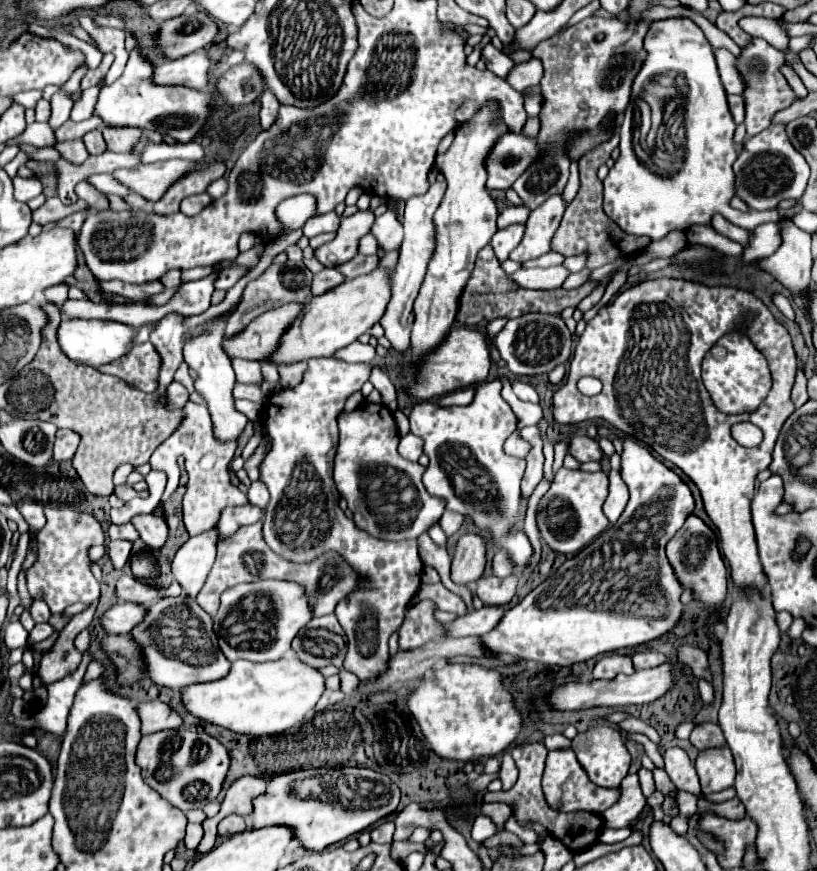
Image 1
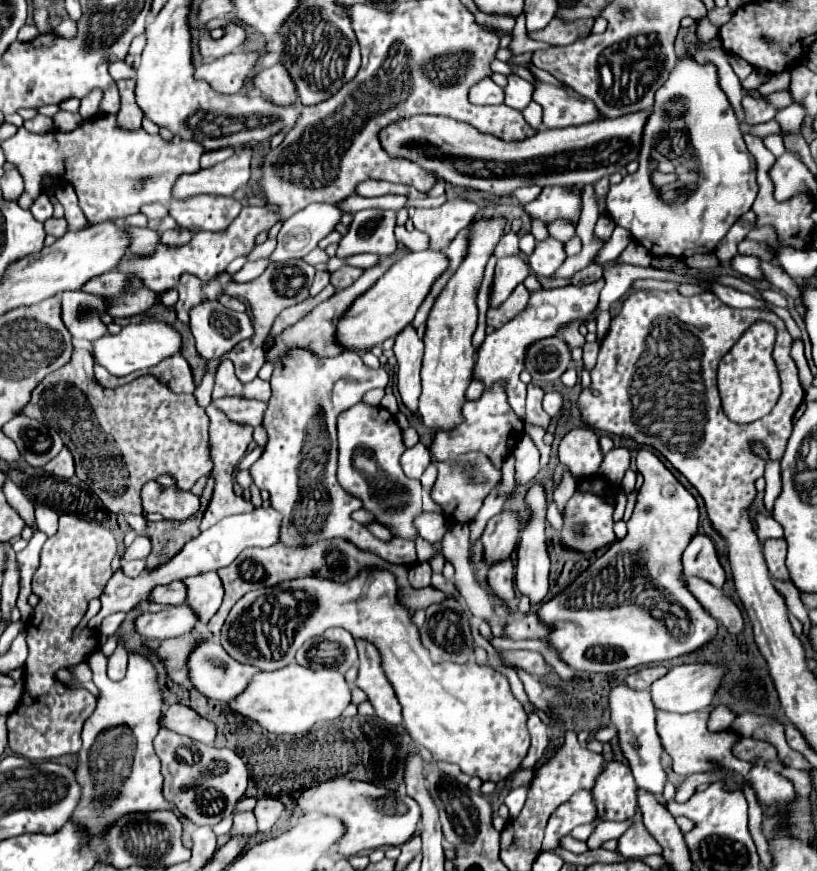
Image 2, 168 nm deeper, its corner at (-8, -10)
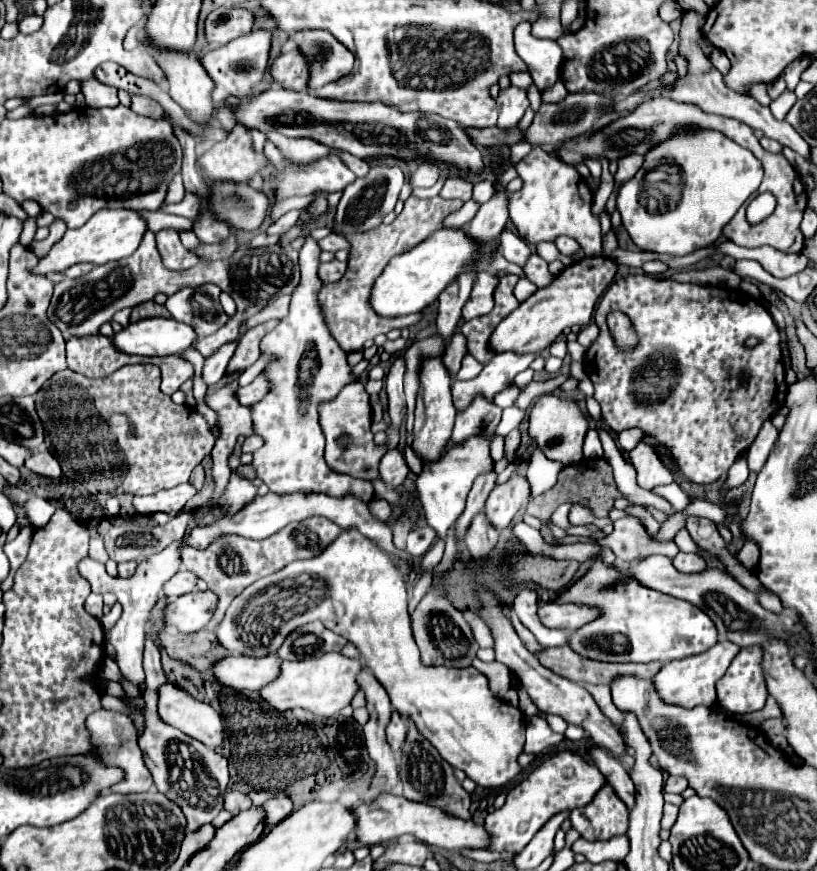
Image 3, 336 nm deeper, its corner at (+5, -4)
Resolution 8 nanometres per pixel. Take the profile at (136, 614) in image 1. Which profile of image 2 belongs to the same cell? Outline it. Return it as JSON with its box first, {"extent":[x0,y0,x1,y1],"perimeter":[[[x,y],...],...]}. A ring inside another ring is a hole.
{"extent":[136,605,200,639],"perimeter":[[[188,605],[162,609],[156,613],[142,613],[136,619],[136,629],[146,639],[170,639],[192,633],[200,625],[196,611]]]}

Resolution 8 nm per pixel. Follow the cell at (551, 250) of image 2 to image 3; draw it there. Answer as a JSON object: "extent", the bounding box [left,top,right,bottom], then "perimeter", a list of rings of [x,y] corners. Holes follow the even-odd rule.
{"extent":[523,253,553,287],"perimeter":[[[531,253],[523,269],[525,269],[527,279],[529,279],[531,283],[535,283],[537,287],[545,287],[545,285],[549,285],[551,279],[553,279],[553,275],[551,275],[549,269],[547,269],[547,261],[545,261],[539,253]]]}

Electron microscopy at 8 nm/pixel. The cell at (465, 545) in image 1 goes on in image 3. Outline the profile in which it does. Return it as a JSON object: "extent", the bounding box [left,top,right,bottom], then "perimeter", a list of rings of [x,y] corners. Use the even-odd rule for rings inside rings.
{"extent":[485,475,529,531],"perimeter":[[[511,475],[511,479],[503,485],[497,485],[487,503],[485,503],[485,517],[487,521],[503,531],[511,525],[513,517],[521,511],[523,503],[529,499],[529,483],[523,475]]]}

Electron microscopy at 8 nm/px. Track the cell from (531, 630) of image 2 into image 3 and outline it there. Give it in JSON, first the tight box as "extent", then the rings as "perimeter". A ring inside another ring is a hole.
{"extent":[537,603,597,629],"perimeter":[[[543,603],[537,609],[537,615],[541,623],[549,629],[577,629],[585,625],[585,621],[591,621],[597,617],[595,609],[589,609],[585,605],[557,605],[557,603]]]}

